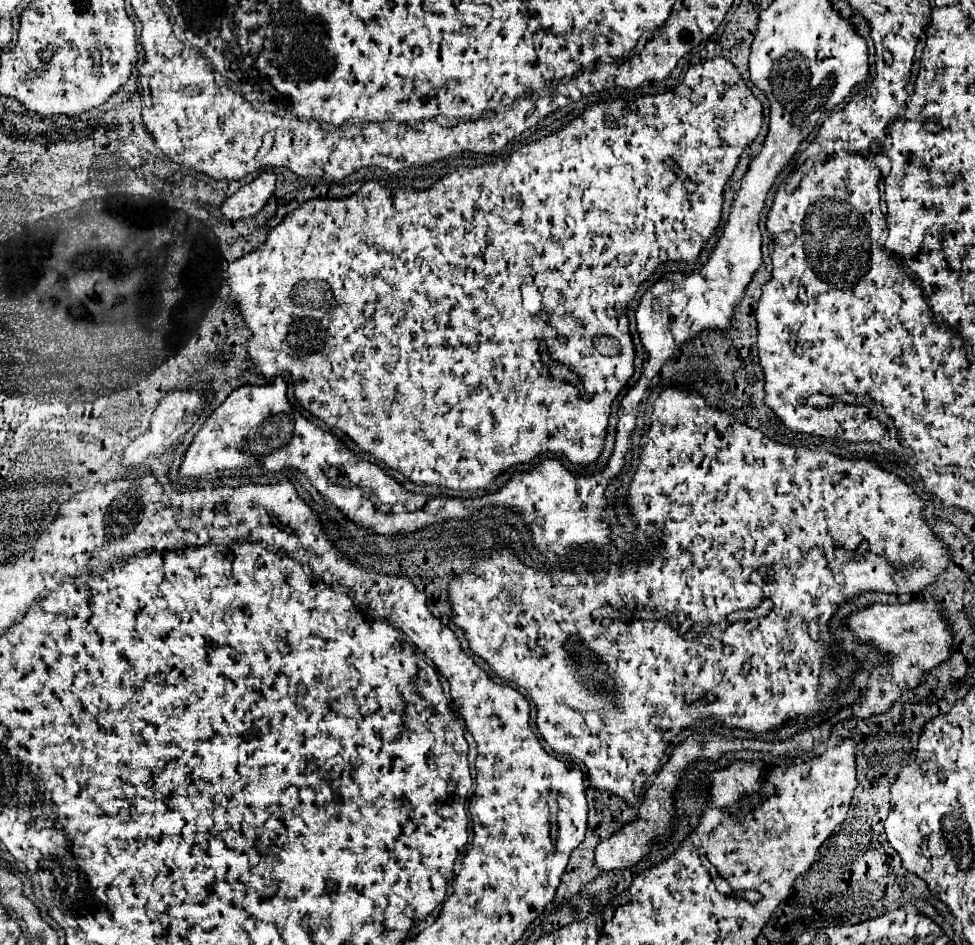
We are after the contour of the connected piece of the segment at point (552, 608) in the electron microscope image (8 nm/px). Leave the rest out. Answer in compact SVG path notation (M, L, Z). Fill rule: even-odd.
M668 388L668 390L662 390L662 394L658 396L654 404L648 440L640 454L638 472L634 474L630 484L628 506L632 508L634 518L638 520L638 540L654 546L654 554L652 554L654 558L648 562L636 564L636 561L630 560L622 565L612 563L608 569L600 570L600 572L578 572L578 570L576 572L536 572L534 568L518 562L516 554L510 554L506 550L506 542L498 542L496 552L490 558L476 558L478 562L468 572L452 580L452 584L448 586L448 594L452 602L454 624L466 630L466 638L470 642L472 652L482 656L490 664L494 674L498 674L504 680L516 682L530 694L532 702L538 708L538 718L536 718L538 730L542 738L548 742L548 746L560 756L582 760L588 768L588 776L592 784L598 790L614 792L630 804L638 800L638 796L644 792L644 784L648 784L650 776L658 770L660 760L668 746L666 738L674 736L682 728L694 726L696 720L702 716L714 716L724 726L738 726L738 728L746 728L760 734L766 730L774 730L780 722L790 720L794 716L800 716L800 714L810 716L818 710L828 708L826 704L820 704L820 700L816 700L822 664L832 664L838 670L838 674L852 674L852 670L856 668L856 664L848 658L842 658L838 662L830 658L832 636L828 634L828 620L836 612L836 606L840 602L846 602L850 596L858 592L866 592L866 590L898 592L898 594L918 592L930 586L950 562L950 556L946 554L946 544L934 536L934 532L928 528L928 524L920 516L924 502L898 476L880 470L870 460L846 460L824 450L794 448L794 446L784 446L774 440L768 440L762 432L746 424L740 424L736 418L728 416L726 412L716 412L712 408L706 408L702 396L694 392L686 392L686 390ZM848 462L856 464L856 468L850 468L850 470L848 466L844 468L844 464ZM836 474L842 474L842 478L838 480ZM854 556L862 558L862 562L850 562ZM896 562L902 564L904 568L904 580L892 578L896 572L894 568ZM754 608L760 614L756 618L728 618L736 610L754 610ZM592 658L596 662L596 670L590 670L584 666Z

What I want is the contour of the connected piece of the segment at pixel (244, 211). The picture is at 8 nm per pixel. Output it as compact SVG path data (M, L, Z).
M262 172L258 178L254 178L250 184L244 184L220 206L222 216L226 216L228 220L242 220L258 214L272 196L274 184L276 184L274 172Z

